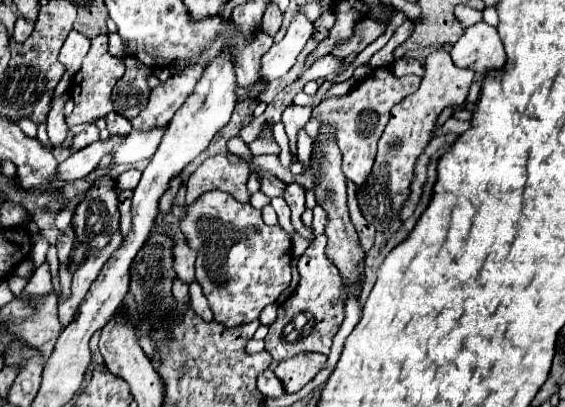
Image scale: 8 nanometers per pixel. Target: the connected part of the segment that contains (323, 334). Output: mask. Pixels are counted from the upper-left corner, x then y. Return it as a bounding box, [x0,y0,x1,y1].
[264,235,344,361]

